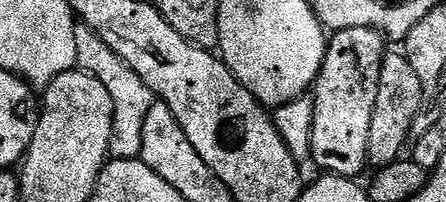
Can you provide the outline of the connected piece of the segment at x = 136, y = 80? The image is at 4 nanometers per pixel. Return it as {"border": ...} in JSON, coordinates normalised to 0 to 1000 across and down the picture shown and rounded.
{"border":[[[182,114],[170,119],[170,272],[173,337],[186,361],[204,361],[233,431],[242,431],[242,470],[251,470],[256,584],[251,589],[253,698],[247,703],[247,777],[256,787],[309,787],[318,772],[323,708],[323,589],[332,589],[332,530],[341,530],[350,495],[345,455],[327,426],[323,391],[269,292],[242,213],[224,173]]]}

